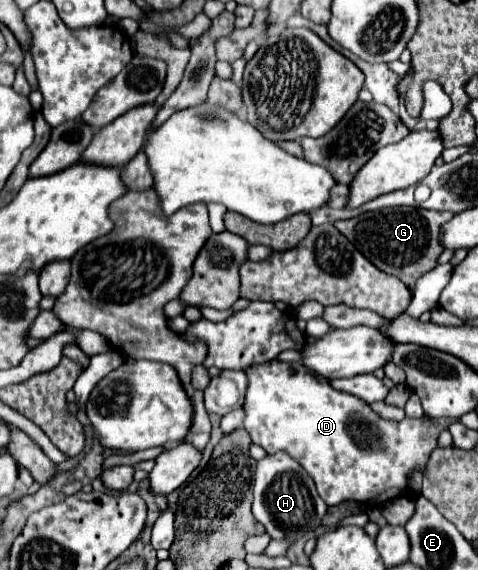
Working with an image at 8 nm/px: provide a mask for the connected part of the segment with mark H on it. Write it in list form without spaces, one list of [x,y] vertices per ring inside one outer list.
[[[285,451],[265,455],[257,463],[253,483],[253,515],[265,527],[273,539],[301,539],[321,527],[321,519],[327,511],[325,501],[319,497],[309,473],[297,465]]]

